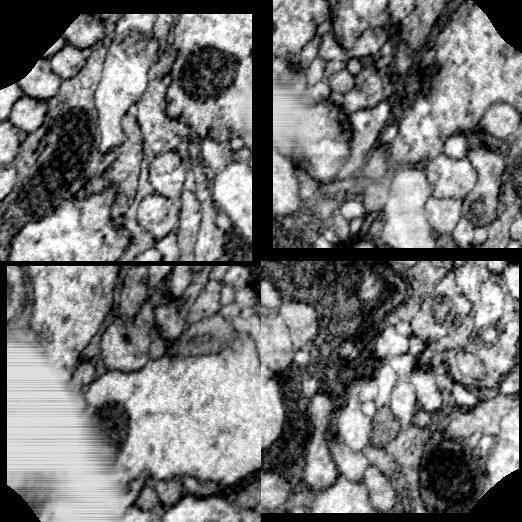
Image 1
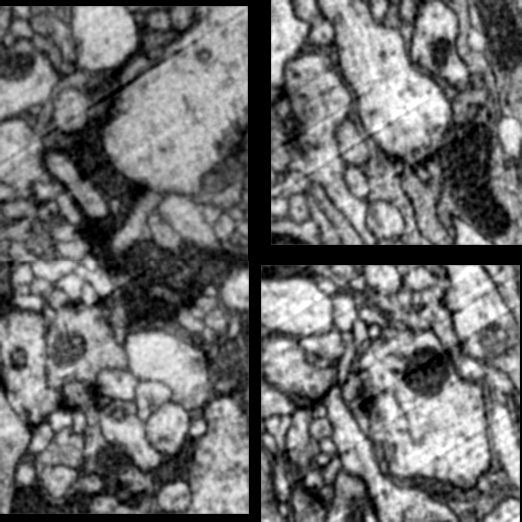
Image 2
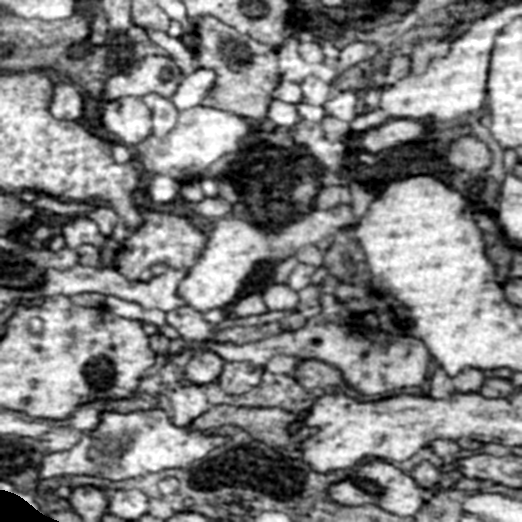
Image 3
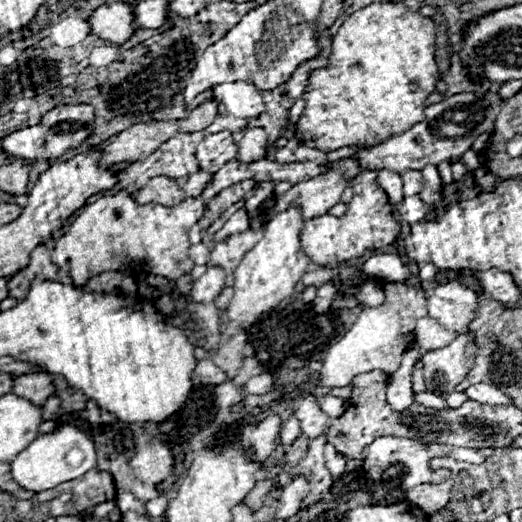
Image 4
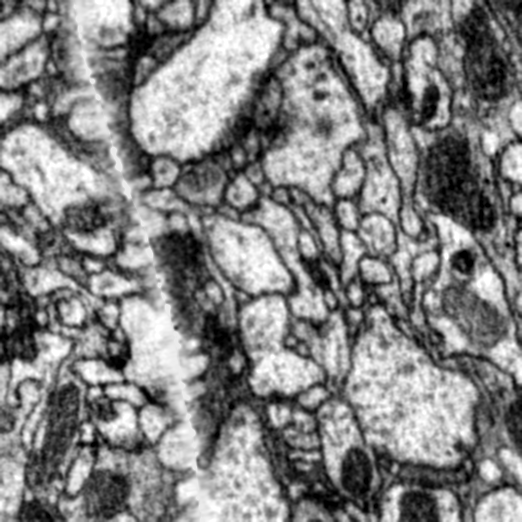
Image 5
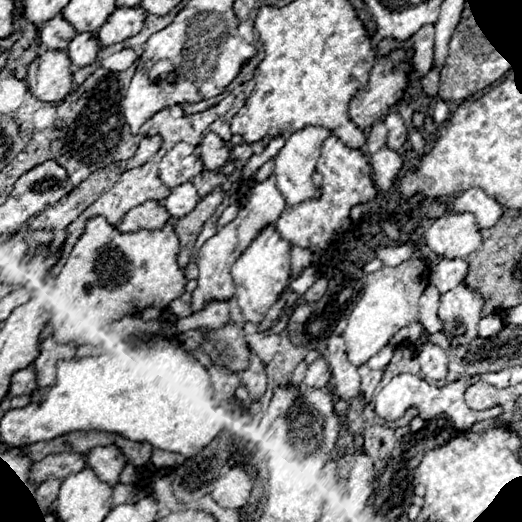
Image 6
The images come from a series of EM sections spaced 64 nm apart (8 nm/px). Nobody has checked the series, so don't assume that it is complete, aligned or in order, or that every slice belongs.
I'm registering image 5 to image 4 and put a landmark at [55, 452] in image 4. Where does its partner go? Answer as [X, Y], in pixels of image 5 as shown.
[115, 14]

